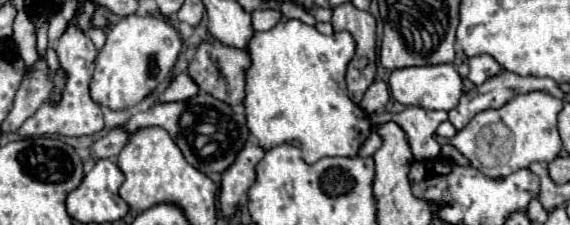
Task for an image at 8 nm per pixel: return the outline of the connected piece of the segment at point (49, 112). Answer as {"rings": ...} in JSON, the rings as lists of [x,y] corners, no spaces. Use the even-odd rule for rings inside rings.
{"rings":[[[70,26],[58,40],[56,54],[60,60],[60,66],[68,74],[68,82],[62,94],[62,102],[58,106],[44,104],[30,120],[24,122],[24,126],[18,130],[22,138],[28,136],[44,136],[44,134],[58,134],[58,136],[84,136],[84,134],[96,134],[102,132],[104,120],[102,120],[102,110],[100,106],[90,98],[90,80],[92,80],[92,70],[94,70],[94,60],[96,60],[96,46],[94,42],[80,30]]]}

